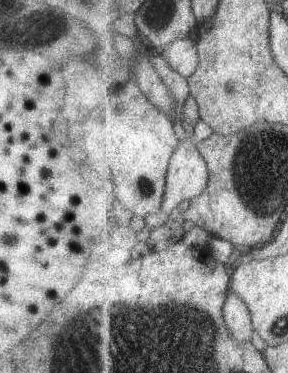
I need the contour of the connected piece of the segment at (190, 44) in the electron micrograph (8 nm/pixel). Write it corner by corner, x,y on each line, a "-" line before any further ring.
183,38
166,45
161,52
171,67
186,78
197,73
199,69
199,51
197,43
190,38

